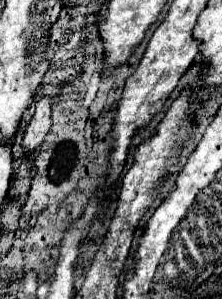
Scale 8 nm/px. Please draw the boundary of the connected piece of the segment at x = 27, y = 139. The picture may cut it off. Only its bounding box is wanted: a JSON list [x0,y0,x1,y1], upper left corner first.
[23,97,51,157]

